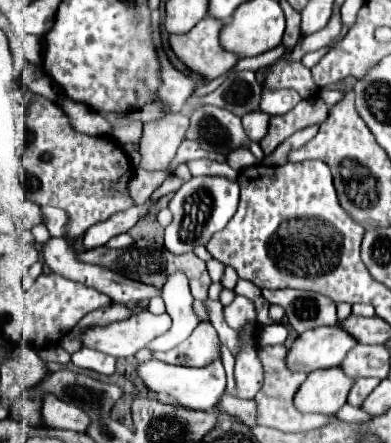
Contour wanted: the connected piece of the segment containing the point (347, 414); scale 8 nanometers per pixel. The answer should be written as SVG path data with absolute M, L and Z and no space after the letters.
M348 403L342 407L342 411L336 413L336 417L338 417L340 421L346 421L346 423L368 423L368 421L374 419L374 415L366 415L366 411L362 413L360 409L354 409L354 407L348 405Z

